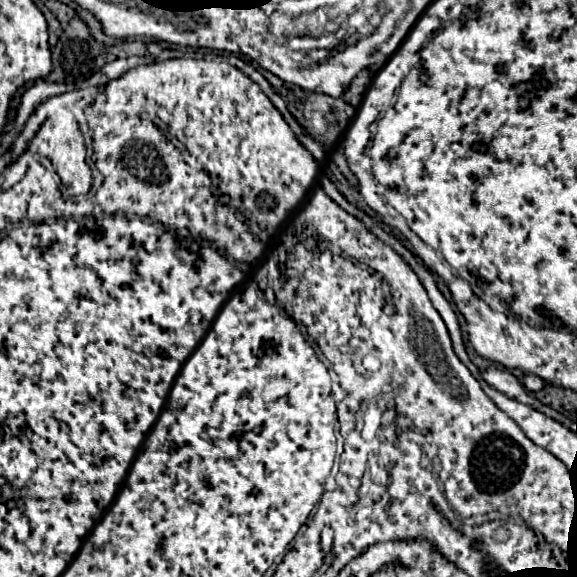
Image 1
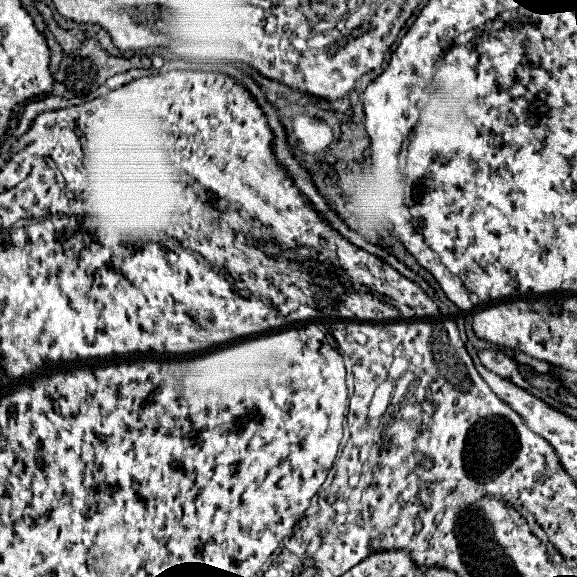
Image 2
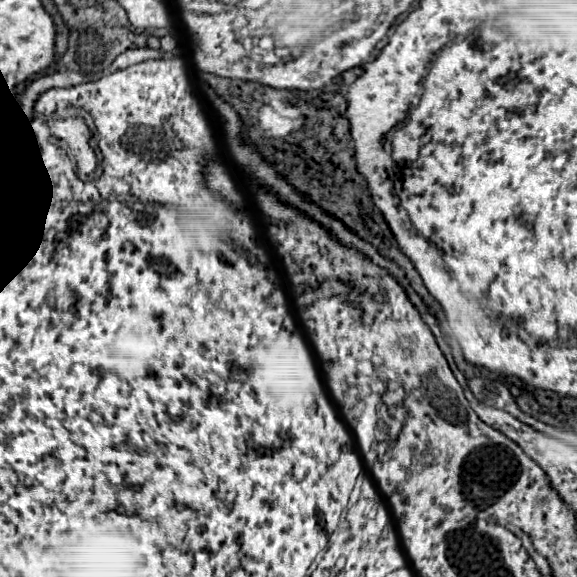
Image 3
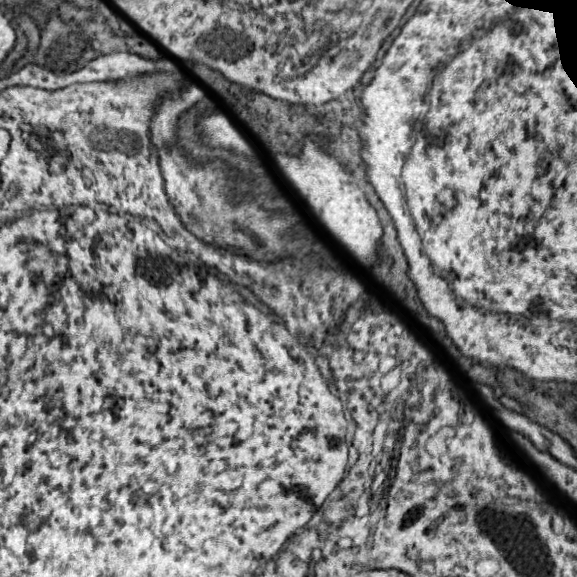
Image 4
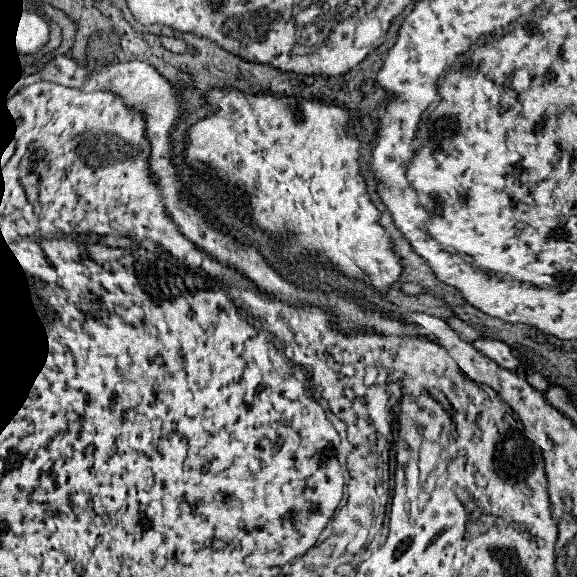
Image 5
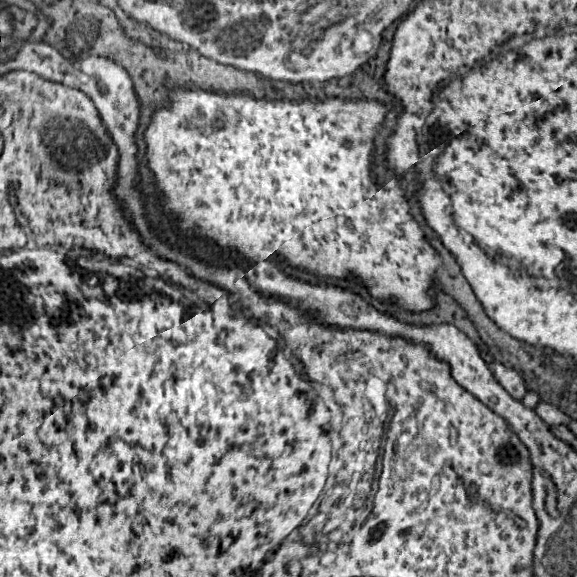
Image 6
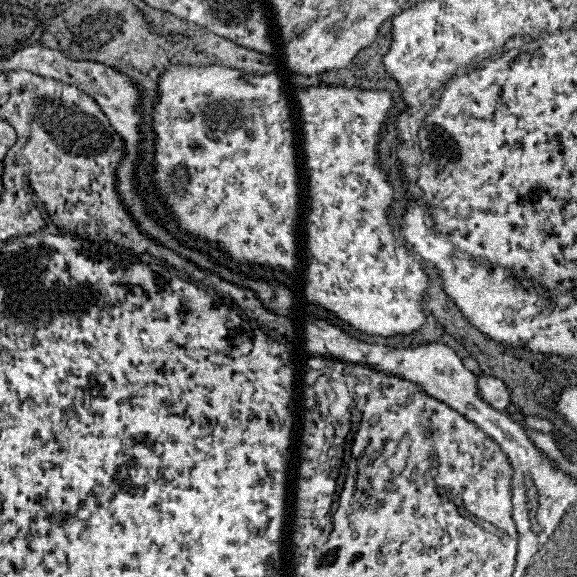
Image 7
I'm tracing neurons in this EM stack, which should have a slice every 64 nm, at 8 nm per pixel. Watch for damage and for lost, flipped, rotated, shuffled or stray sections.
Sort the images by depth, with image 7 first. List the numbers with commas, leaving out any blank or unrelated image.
7, 6, 5, 4, 3, 2, 1

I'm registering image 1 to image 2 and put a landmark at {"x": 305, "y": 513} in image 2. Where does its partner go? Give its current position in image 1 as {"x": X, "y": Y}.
{"x": 309, "y": 513}

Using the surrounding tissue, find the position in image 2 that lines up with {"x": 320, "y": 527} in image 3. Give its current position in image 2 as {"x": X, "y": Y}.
{"x": 284, "y": 508}

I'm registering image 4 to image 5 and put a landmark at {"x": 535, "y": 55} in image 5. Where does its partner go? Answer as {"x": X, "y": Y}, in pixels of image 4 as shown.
{"x": 533, "y": 51}

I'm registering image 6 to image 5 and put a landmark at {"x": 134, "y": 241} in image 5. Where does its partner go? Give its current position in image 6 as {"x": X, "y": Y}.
{"x": 116, "y": 249}

